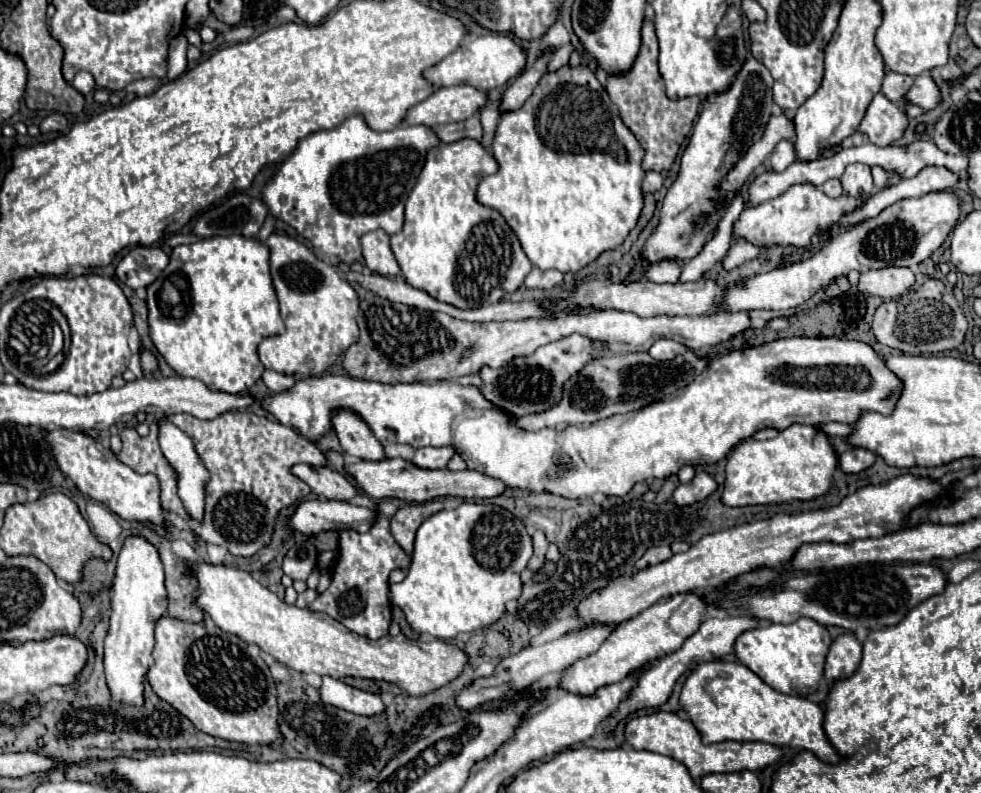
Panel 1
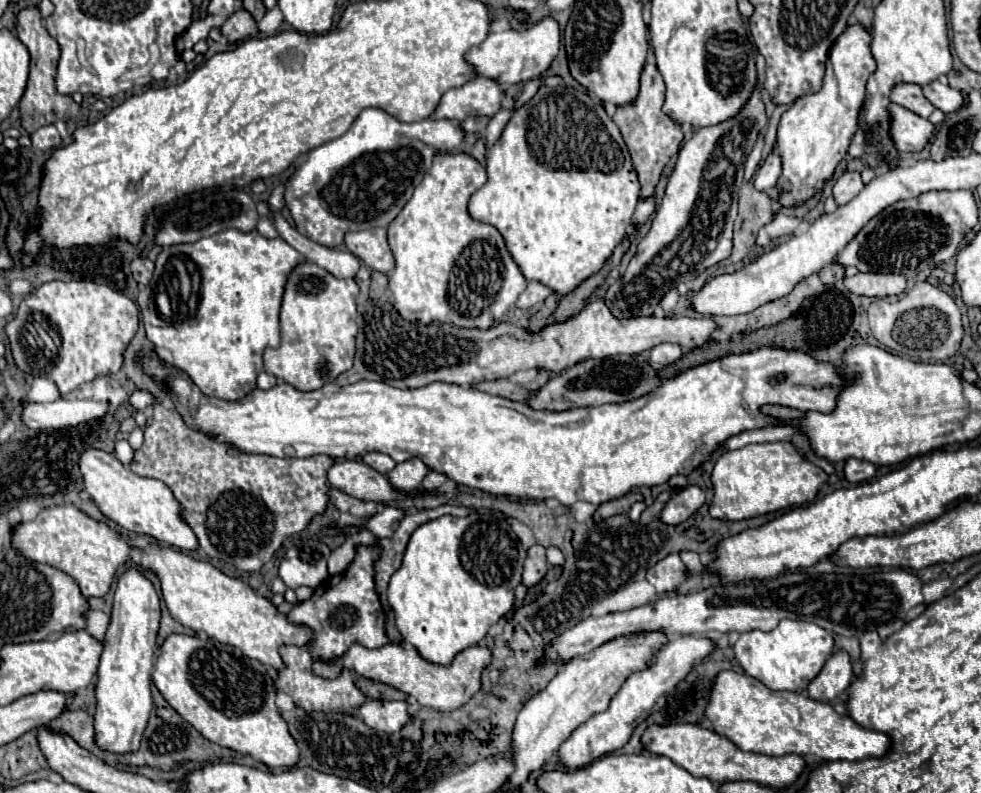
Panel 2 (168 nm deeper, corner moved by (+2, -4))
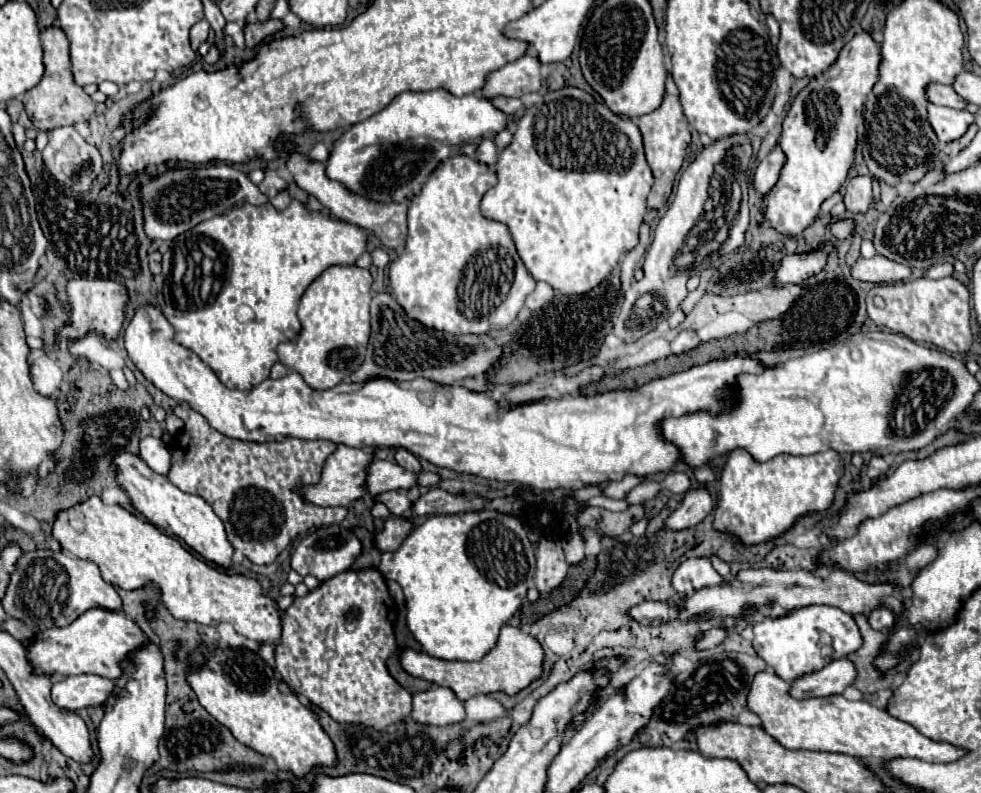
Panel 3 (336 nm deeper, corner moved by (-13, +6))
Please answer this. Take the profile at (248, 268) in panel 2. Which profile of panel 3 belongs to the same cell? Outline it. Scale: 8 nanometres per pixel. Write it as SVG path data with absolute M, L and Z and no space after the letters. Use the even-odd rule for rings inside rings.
M292 201L284 211L276 211L270 203L264 203L260 207L252 207L246 203L244 207L234 209L228 215L216 215L216 217L196 225L192 231L186 231L184 235L170 241L170 249L162 257L162 273L154 277L156 289L158 289L158 305L162 307L162 313L170 321L170 325L176 329L176 341L180 345L192 349L204 363L208 363L226 387L252 389L252 387L258 387L270 375L272 365L278 361L278 355L276 355L278 341L292 341L300 333L300 321L296 317L296 309L298 309L298 301L300 301L302 293L306 291L306 287L330 265L354 265L354 261L366 249L366 237L368 237L368 233L364 229L344 223L344 221L332 221L320 213L312 213L300 201ZM174 275L182 275L182 279L176 283Z

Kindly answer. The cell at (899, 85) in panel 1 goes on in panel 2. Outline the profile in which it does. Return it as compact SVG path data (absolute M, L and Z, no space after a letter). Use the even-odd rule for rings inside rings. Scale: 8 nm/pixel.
M909 83L895 85L893 93L891 93L891 101L897 105L903 105L905 109L909 109L921 117L929 117L935 111L935 107L927 101L927 97L923 95L919 85L909 85Z

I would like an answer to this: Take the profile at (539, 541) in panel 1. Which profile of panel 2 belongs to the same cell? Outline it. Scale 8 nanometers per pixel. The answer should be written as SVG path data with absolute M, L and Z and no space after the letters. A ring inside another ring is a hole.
M533 545L527 551L525 559L525 571L523 571L523 585L533 587L537 585L547 573L547 559L545 559L545 547Z

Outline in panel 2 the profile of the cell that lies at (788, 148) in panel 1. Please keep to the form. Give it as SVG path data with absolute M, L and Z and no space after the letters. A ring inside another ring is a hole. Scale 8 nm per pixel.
M771 153L771 155L761 163L761 167L757 169L753 185L755 185L757 191L771 191L771 189L777 185L779 175L781 175L781 159L779 159L779 155Z

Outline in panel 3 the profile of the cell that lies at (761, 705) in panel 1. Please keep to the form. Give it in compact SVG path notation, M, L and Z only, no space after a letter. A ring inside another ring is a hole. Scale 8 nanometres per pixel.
M760 671L754 675L746 697L748 709L760 717L762 729L786 749L832 751L852 757L876 757L880 761L892 757L916 757L930 763L948 763L964 755L964 749L950 743L936 743L918 733L910 723L894 719L884 709L866 701L848 701L842 695L794 699L790 689L792 683L784 681L776 673Z

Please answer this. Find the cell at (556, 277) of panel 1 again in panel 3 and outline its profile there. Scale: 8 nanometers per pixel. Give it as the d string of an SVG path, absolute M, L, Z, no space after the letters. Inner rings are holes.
M538 281L536 289L534 289L534 291L528 295L528 299L526 299L526 307L528 307L530 311L536 311L536 309L540 309L542 305L546 305L552 297L554 297L554 289L552 289L548 283Z

